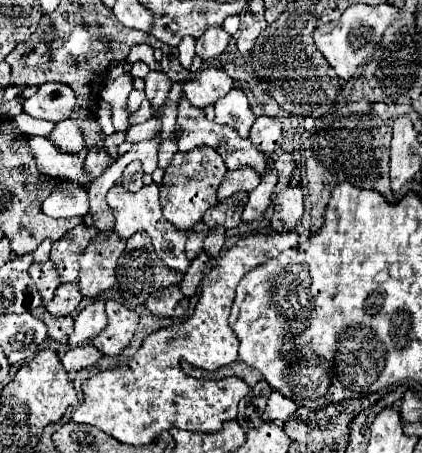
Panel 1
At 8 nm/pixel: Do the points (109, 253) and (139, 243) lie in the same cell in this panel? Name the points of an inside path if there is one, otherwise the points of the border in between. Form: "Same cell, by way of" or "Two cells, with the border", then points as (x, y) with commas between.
Two cells, with the border (99, 299), (105, 291), (108, 291), (109, 289), (112, 289), (115, 286), (117, 263), (118, 260), (121, 258), (123, 251), (125, 250), (126, 240)

